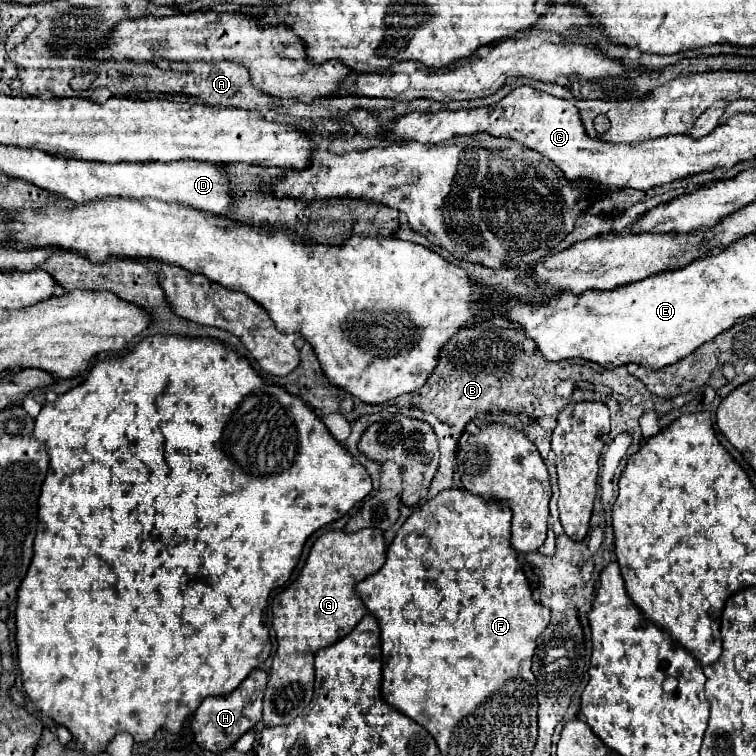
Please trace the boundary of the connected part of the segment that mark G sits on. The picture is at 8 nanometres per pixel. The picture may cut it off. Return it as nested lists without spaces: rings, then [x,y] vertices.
[[[376,527],[362,529],[356,533],[328,531],[314,541],[306,565],[298,575],[298,579],[272,601],[272,613],[274,613],[272,627],[276,631],[278,651],[274,655],[274,667],[270,671],[270,679],[264,695],[264,719],[262,719],[264,725],[268,727],[290,725],[310,703],[314,691],[314,653],[346,637],[358,625],[358,621],[368,613],[366,605],[356,593],[356,585],[362,579],[370,577],[372,573],[380,571],[384,561],[386,561],[386,541],[384,541],[384,533]]]

